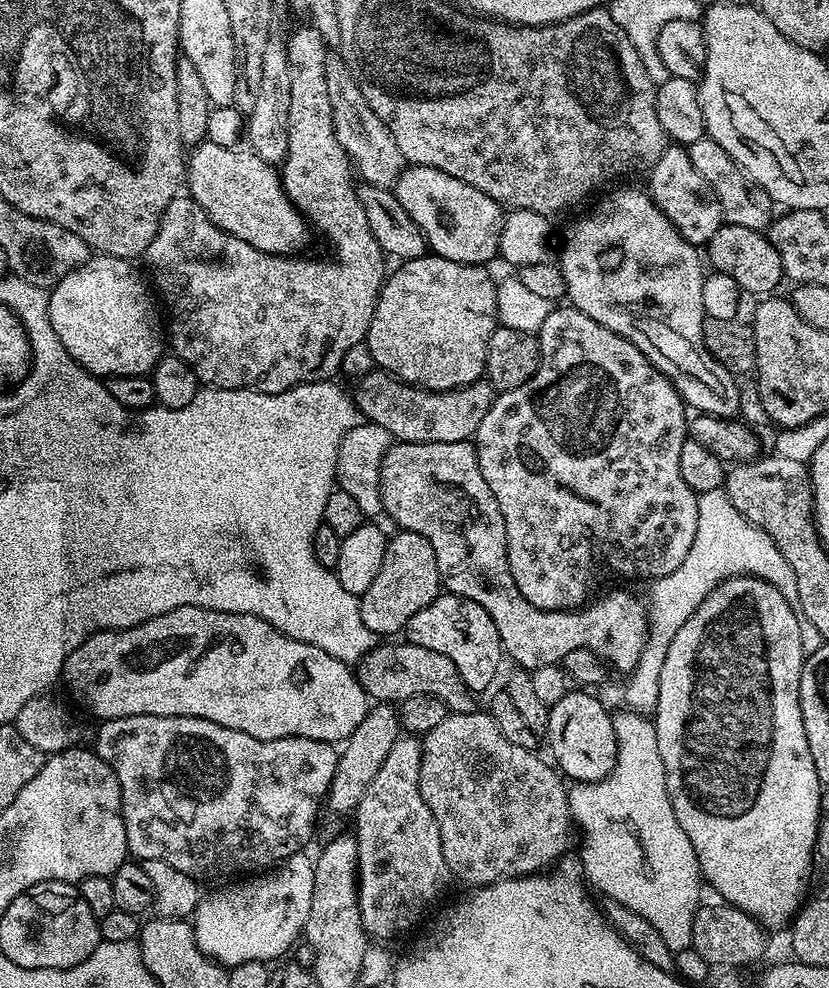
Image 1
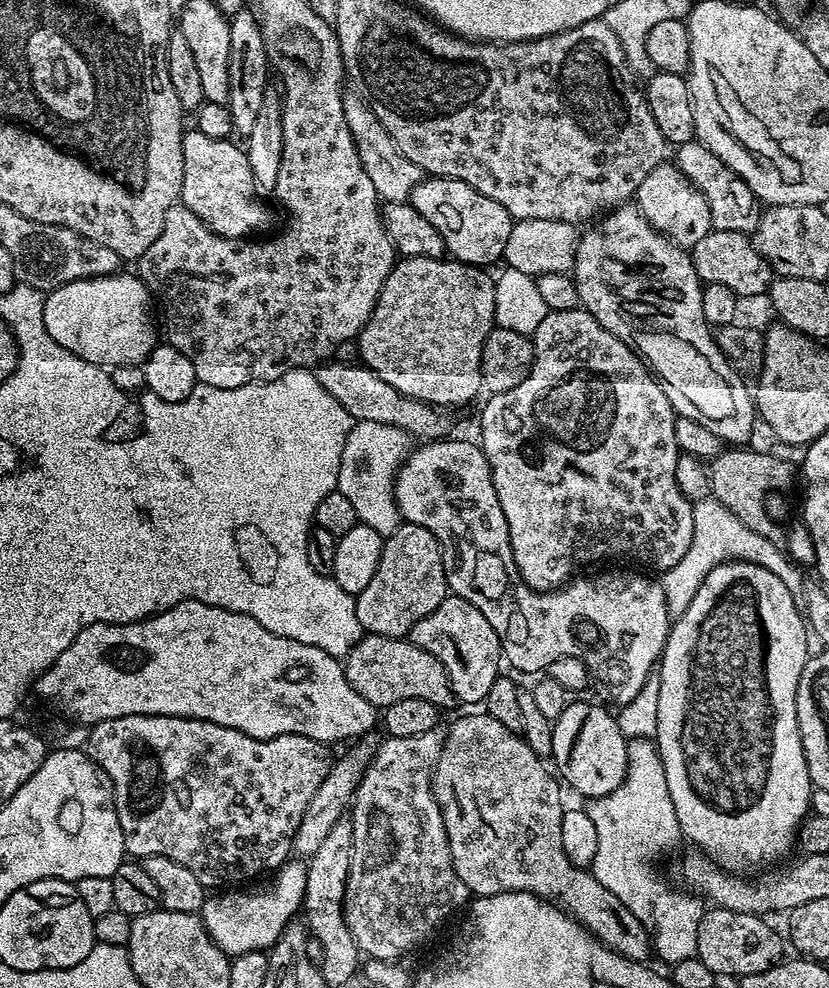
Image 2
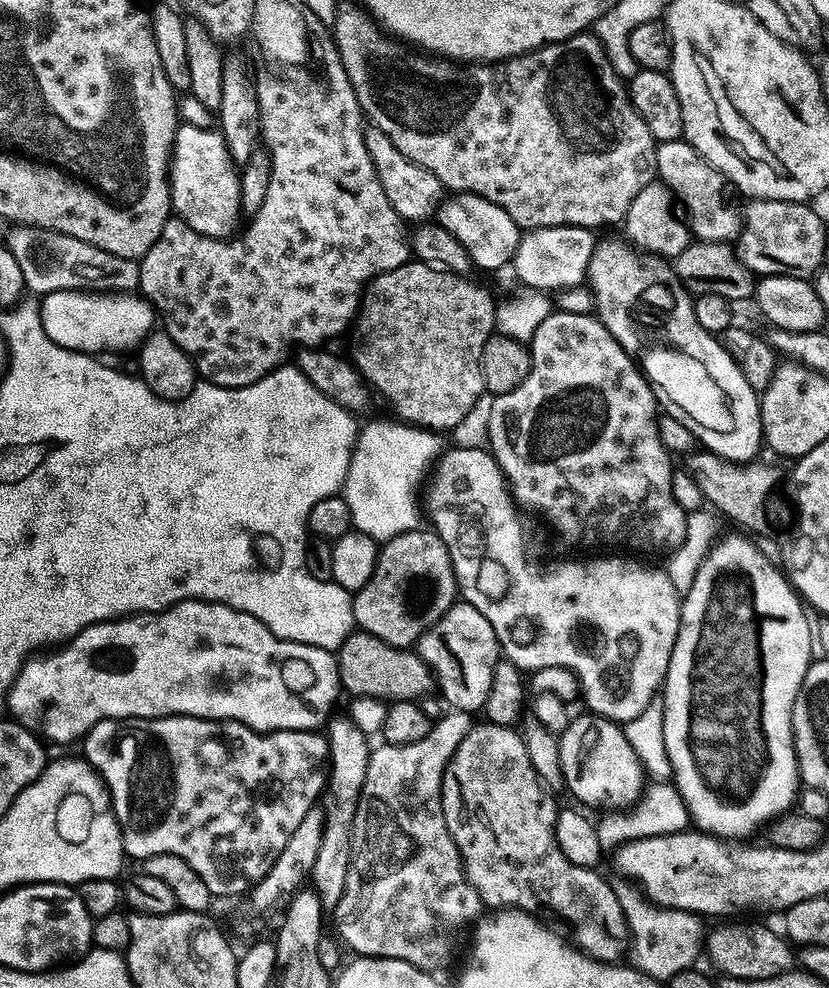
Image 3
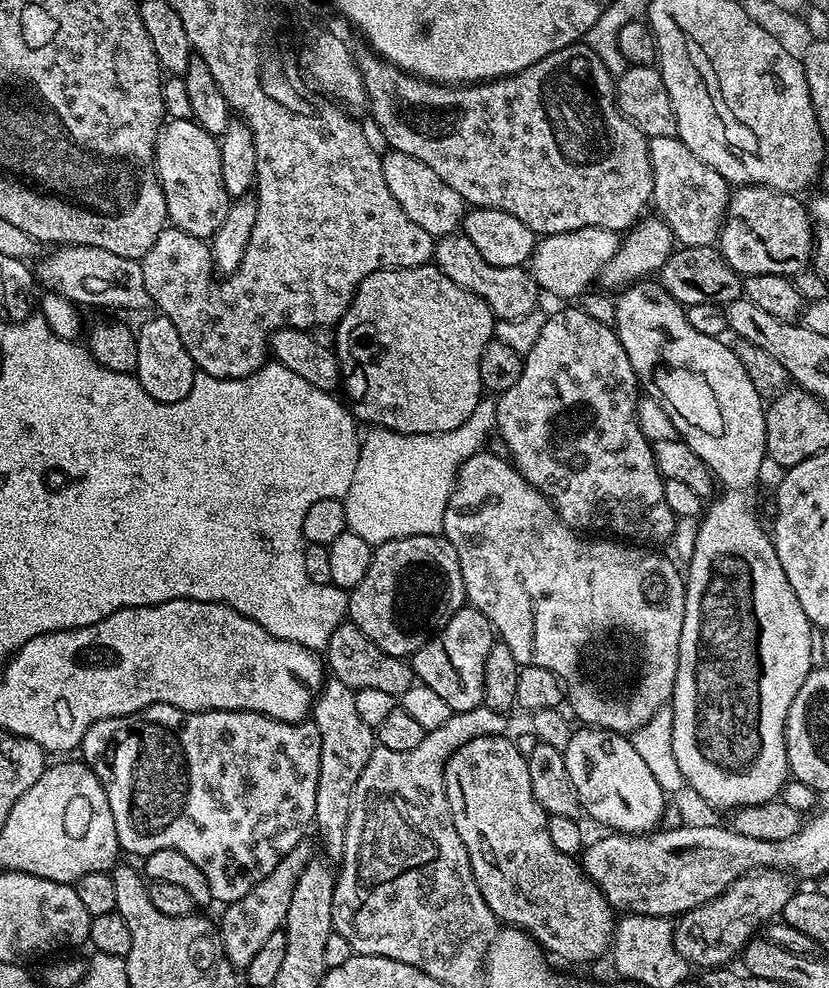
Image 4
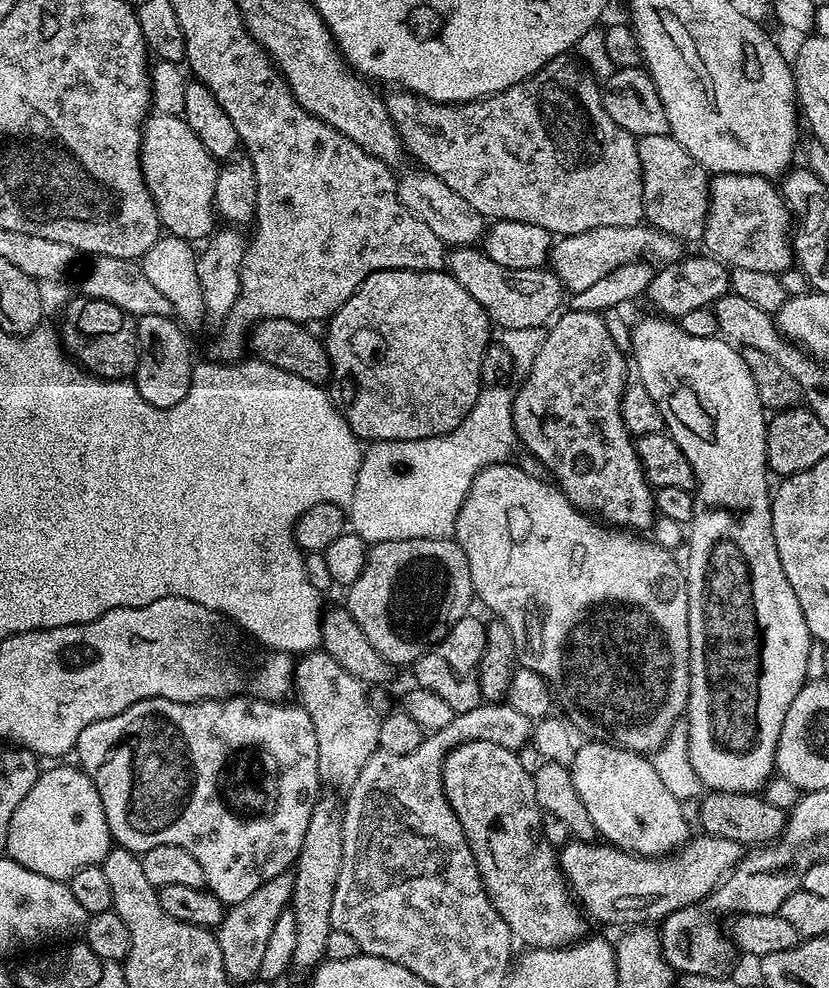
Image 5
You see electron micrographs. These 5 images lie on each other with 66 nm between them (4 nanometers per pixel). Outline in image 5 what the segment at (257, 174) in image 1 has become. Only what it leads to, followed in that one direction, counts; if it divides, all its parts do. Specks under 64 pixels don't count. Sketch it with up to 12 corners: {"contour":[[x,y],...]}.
{"contour":[[149,115],[140,169],[163,231],[207,241],[218,161],[180,116]]}

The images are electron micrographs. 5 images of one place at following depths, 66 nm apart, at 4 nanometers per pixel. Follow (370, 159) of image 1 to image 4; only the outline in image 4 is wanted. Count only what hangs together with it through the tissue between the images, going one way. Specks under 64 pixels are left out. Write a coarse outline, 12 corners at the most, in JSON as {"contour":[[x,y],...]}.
{"contour":[[388,150],[394,202],[434,238],[463,225],[464,199],[418,158]]}

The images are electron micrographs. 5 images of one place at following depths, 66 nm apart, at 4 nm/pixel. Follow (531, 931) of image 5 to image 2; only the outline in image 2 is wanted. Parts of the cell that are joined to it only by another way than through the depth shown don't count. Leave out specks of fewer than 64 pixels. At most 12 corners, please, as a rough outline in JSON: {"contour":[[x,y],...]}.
{"contour":[[483,710],[432,769],[473,897],[529,892],[639,964],[652,939],[562,850],[562,784]]}

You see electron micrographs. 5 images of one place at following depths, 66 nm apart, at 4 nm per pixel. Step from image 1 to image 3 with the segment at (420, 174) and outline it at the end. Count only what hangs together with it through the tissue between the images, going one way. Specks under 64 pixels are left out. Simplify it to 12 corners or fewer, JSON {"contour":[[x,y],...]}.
{"contour":[[469,192],[449,195],[438,223],[477,269],[511,265],[514,218]]}

